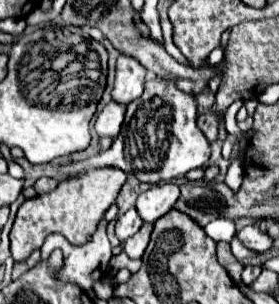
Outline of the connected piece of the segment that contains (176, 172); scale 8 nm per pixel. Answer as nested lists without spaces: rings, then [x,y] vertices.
[[[150,77],[144,83],[144,93],[126,107],[126,119],[120,135],[114,139],[108,151],[98,153],[88,161],[78,161],[66,167],[64,173],[84,173],[94,167],[114,165],[126,175],[134,175],[146,183],[158,183],[164,179],[184,177],[190,169],[204,167],[210,157],[210,143],[196,127],[196,101],[194,95],[180,91],[174,83]]]

